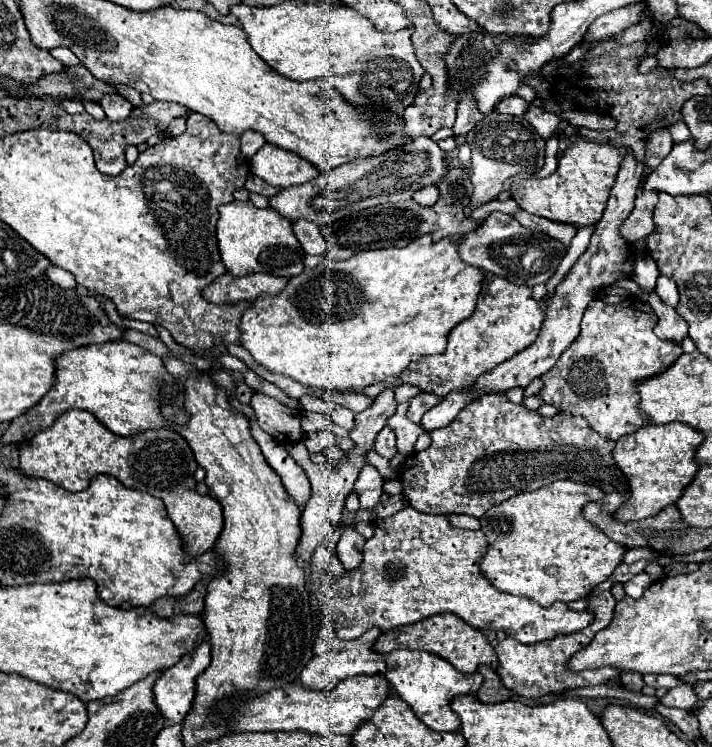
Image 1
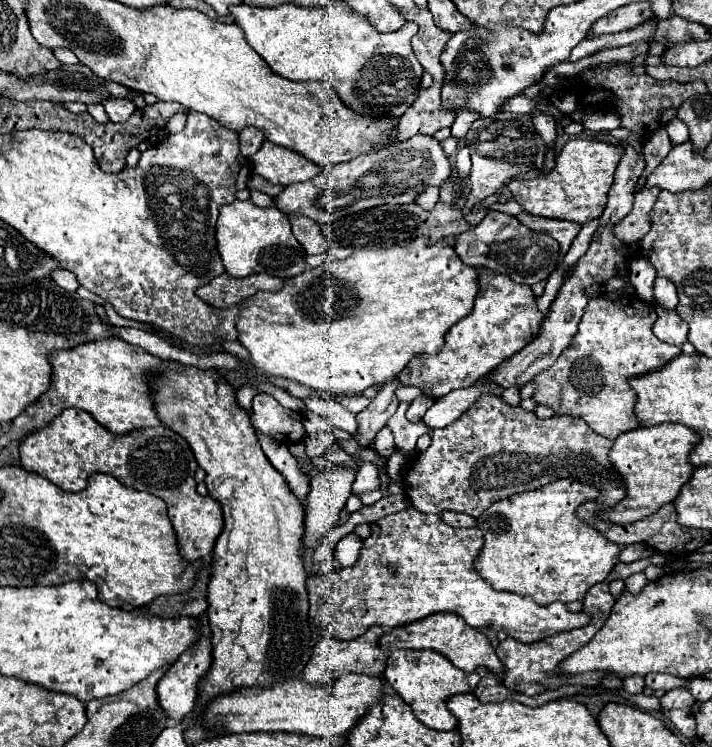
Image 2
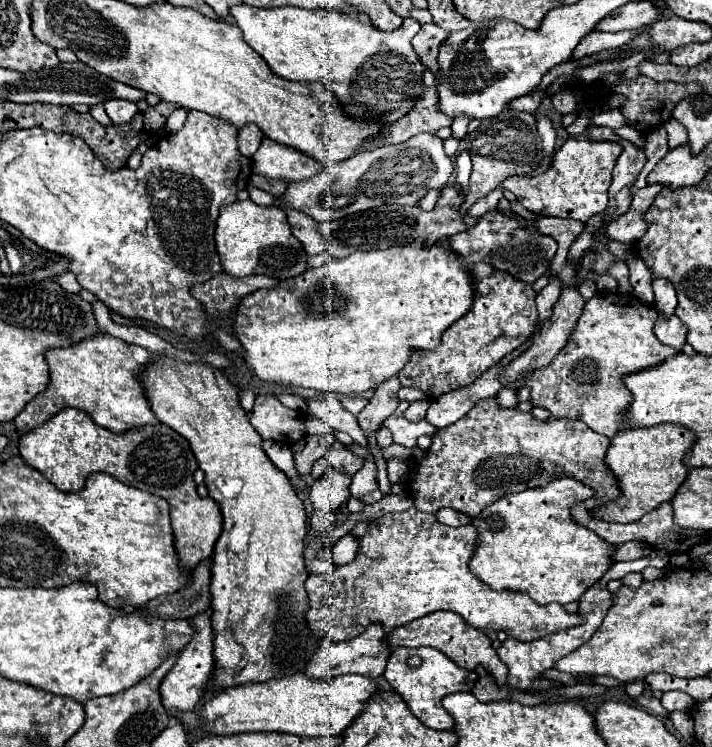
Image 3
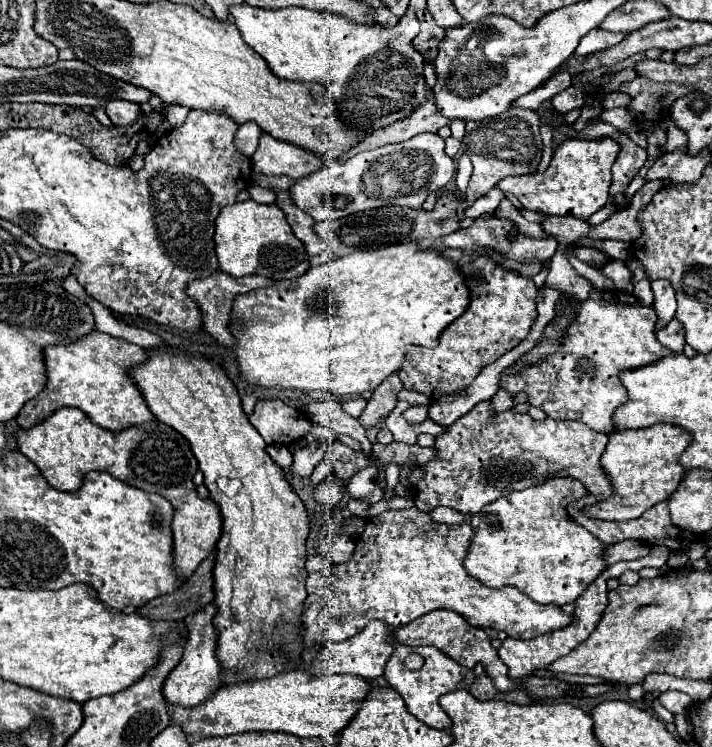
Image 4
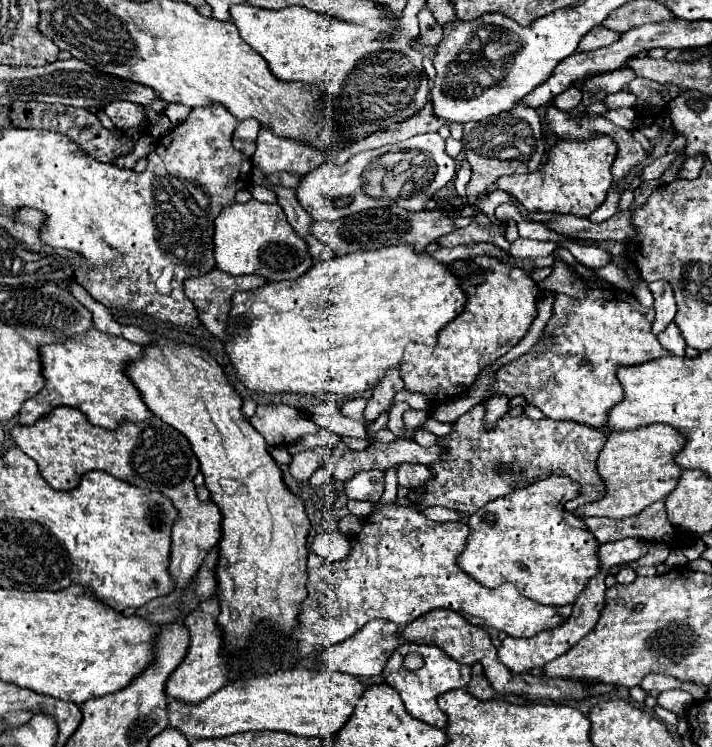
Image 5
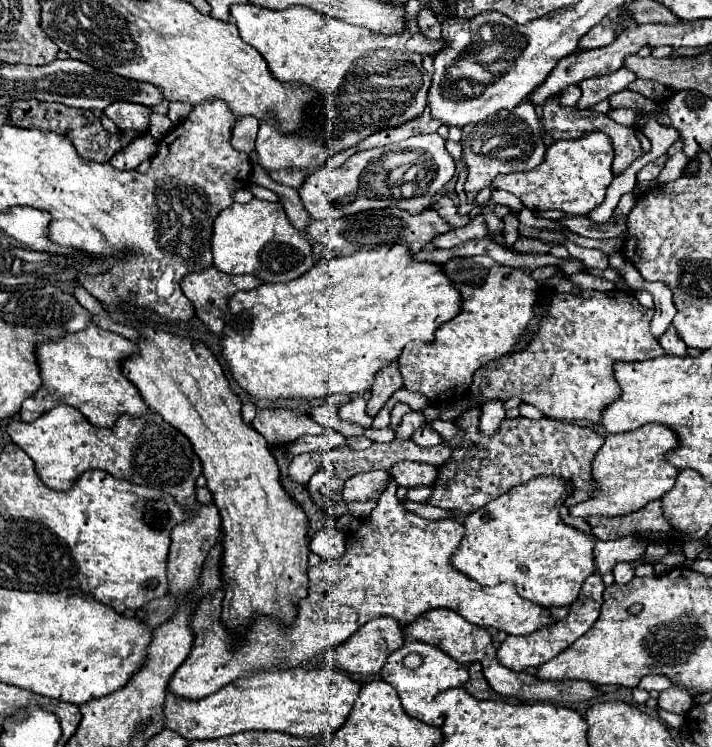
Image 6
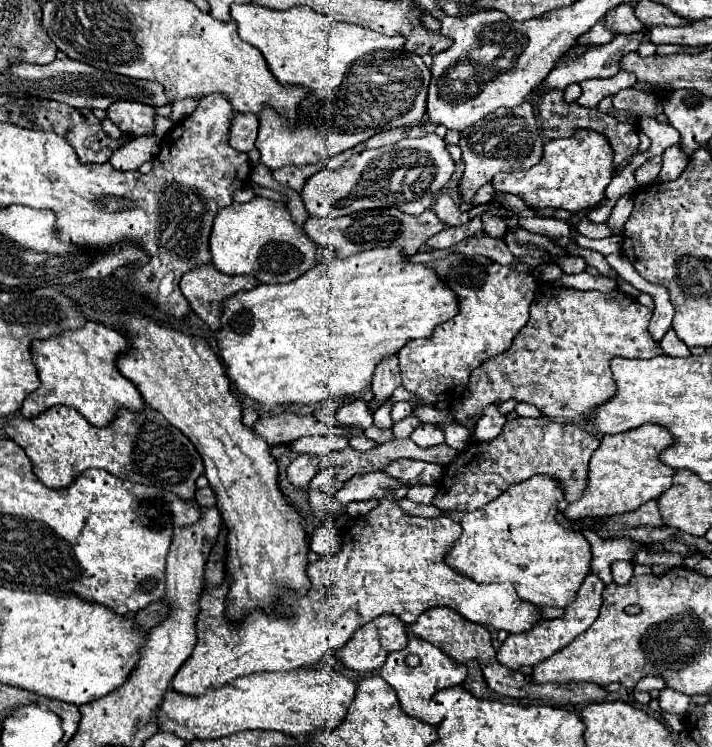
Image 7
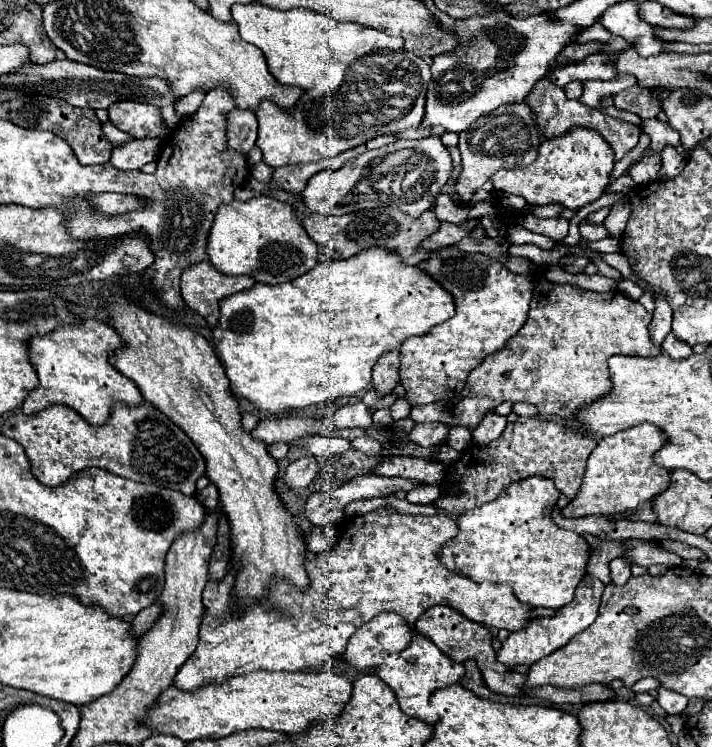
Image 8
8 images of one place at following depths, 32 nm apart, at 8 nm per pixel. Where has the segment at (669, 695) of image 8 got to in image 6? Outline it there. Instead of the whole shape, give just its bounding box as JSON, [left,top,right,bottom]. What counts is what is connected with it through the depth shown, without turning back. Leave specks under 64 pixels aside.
[658,688,692,714]

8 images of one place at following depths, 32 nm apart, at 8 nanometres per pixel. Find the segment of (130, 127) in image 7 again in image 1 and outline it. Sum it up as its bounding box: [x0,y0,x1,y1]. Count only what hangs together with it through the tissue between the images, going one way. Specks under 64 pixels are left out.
[100,96,134,122]

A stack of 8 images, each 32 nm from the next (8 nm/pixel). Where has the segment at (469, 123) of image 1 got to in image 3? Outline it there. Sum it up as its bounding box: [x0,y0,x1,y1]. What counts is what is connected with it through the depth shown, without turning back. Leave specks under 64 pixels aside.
[450,116,470,140]

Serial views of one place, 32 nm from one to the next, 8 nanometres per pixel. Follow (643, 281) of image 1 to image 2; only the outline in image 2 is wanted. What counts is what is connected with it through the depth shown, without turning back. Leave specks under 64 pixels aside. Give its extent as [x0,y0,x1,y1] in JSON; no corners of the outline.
[628,258,656,302]

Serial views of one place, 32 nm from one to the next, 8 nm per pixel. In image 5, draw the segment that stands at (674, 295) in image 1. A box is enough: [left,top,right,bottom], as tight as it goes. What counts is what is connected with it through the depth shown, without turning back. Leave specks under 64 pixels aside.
[648,280,676,336]

